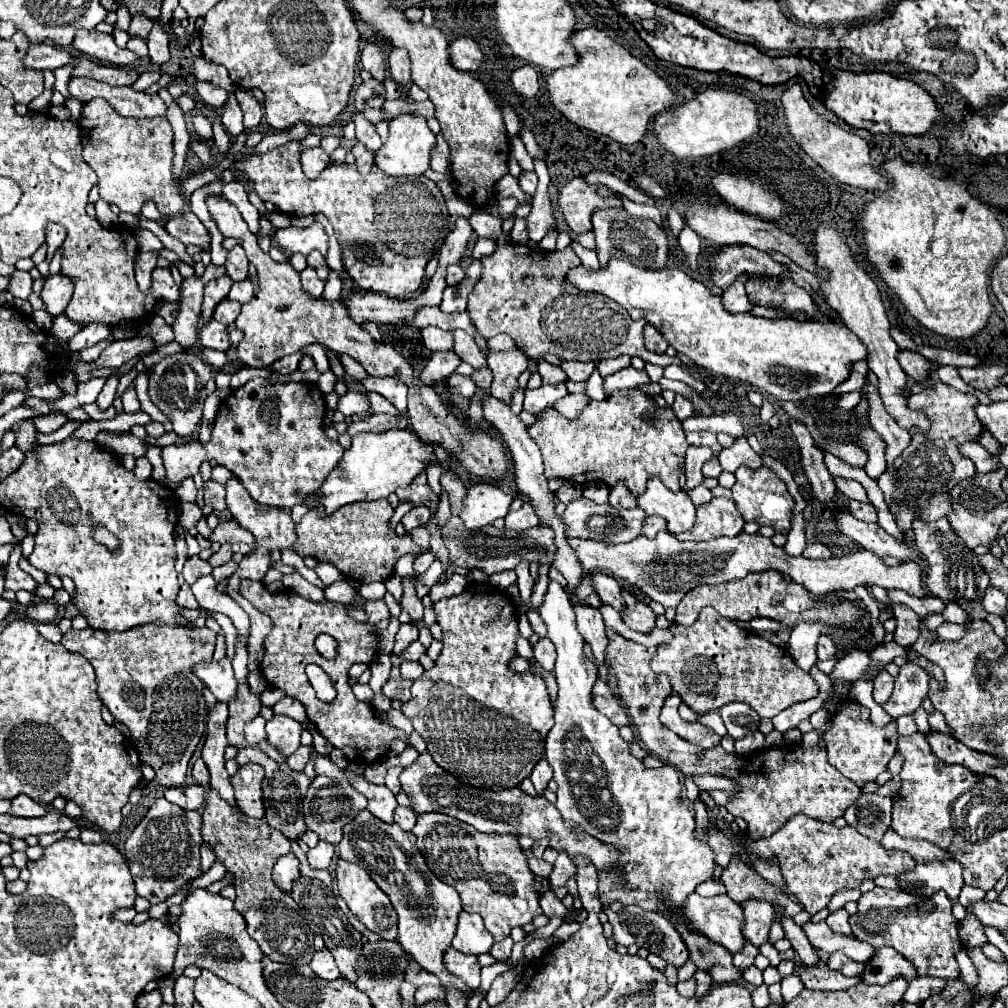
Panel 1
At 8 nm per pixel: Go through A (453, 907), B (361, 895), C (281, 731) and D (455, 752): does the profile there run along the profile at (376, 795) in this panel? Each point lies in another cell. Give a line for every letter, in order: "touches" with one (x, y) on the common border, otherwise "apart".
A: touches (377, 817)
B: apart
C: apart
D: apart

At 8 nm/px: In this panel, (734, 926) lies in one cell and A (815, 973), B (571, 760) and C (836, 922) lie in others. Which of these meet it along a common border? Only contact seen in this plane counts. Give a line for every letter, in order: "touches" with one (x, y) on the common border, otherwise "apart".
A: apart
B: touches (683, 901)
C: apart

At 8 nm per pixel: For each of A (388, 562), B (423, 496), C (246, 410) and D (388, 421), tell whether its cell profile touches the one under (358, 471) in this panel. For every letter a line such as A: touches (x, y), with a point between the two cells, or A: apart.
A: touches (349, 503)
B: touches (409, 483)
C: touches (327, 476)
D: touches (381, 431)

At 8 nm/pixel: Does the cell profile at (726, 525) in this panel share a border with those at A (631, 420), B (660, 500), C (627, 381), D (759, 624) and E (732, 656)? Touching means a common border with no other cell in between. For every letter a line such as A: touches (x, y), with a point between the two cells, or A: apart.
A: apart
B: touches (693, 524)
C: apart
D: apart
E: apart

